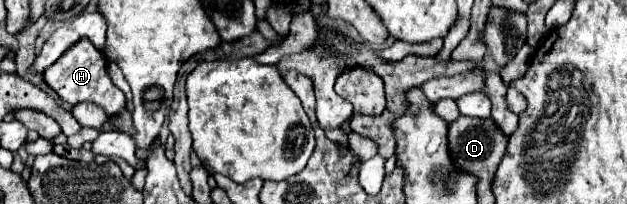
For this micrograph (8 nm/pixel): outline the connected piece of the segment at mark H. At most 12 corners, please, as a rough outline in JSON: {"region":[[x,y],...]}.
{"region":[[72,45],[44,79],[68,105],[90,101],[106,115],[126,107],[104,55]]}

